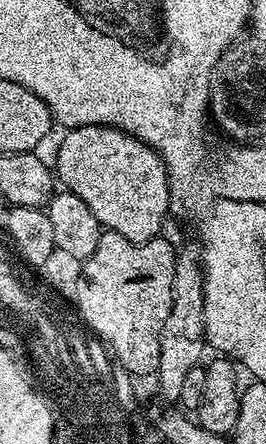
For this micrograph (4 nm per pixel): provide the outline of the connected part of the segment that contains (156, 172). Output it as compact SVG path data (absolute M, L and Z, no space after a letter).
M90 124L73 128L62 133L63 141L55 152L53 171L58 183L66 191L77 194L89 210L93 210L97 222L108 232L121 234L121 238L129 238L129 242L149 242L160 235L163 223L169 220L171 211L171 187L167 177L167 168L163 159L154 148L145 142L133 138L128 132L113 128L109 124Z

